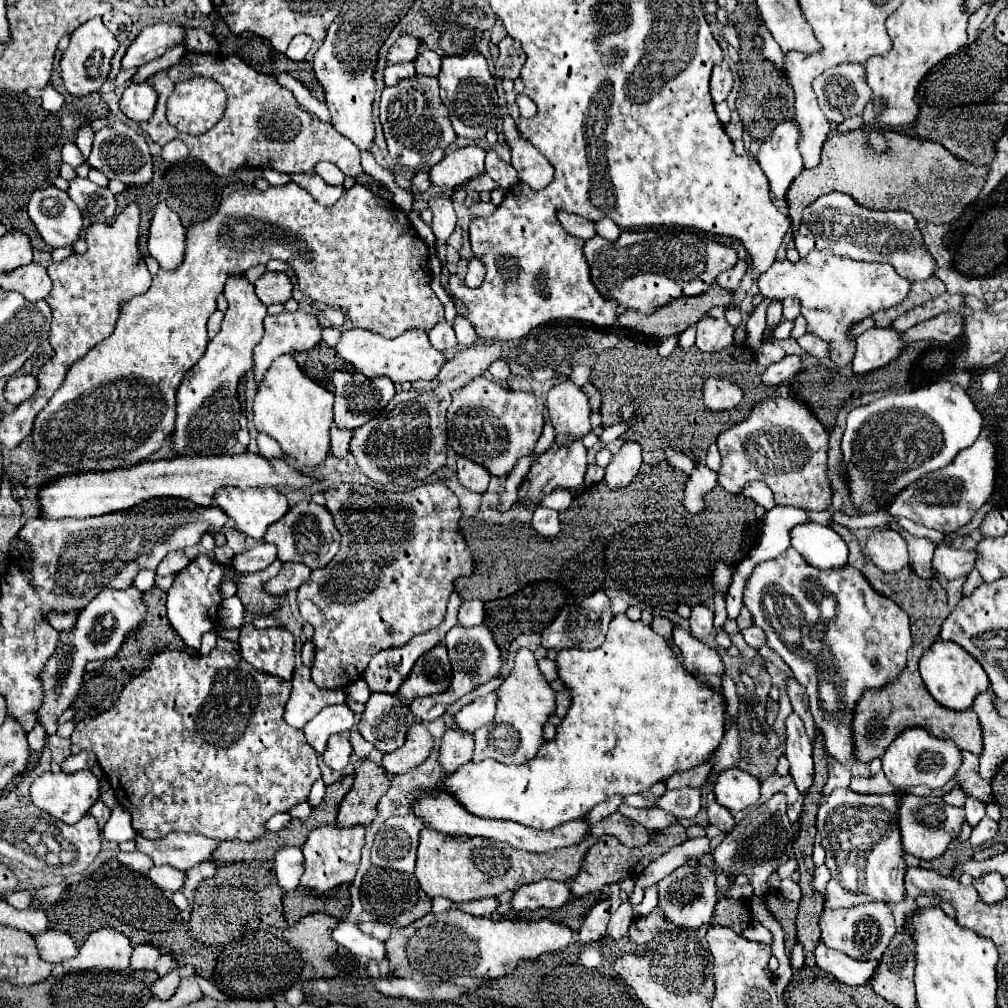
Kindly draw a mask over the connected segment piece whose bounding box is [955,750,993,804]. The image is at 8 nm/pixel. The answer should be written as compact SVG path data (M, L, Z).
M961 750L961 756L963 756L963 764L959 768L959 774L955 774L959 788L975 800L981 800L985 804L993 802L990 782L979 776L979 756L975 756L967 750Z

